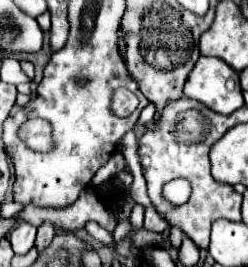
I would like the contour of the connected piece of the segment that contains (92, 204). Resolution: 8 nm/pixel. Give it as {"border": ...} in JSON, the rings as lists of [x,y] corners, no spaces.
{"border":[[[91,185],[85,187],[85,191],[81,191],[79,199],[69,207],[35,207],[35,205],[27,205],[25,211],[19,213],[19,217],[33,223],[33,225],[37,225],[37,227],[47,219],[59,231],[83,229],[87,221],[97,221],[107,231],[109,231],[109,227],[117,227],[117,219],[111,211],[109,203],[103,203],[101,197],[97,197],[97,193]]]}

